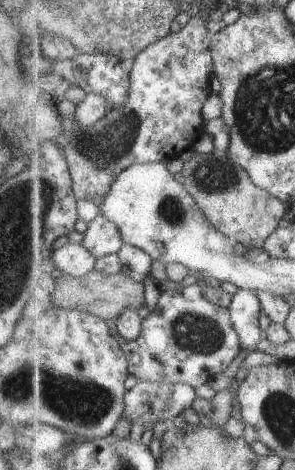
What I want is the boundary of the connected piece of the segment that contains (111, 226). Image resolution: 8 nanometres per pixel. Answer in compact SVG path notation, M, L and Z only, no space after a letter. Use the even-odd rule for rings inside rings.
M102 212L90 222L82 243L99 259L119 253L126 244L120 227Z

